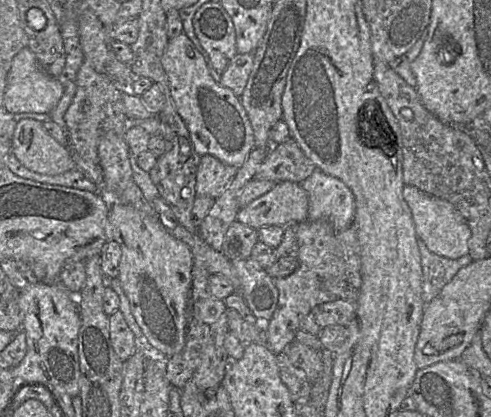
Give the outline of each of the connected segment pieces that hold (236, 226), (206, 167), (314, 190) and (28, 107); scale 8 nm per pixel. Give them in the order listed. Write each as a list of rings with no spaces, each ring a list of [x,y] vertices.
[[[235,220],[226,232],[221,252],[230,260],[246,260],[258,241],[258,230]]]
[[[201,156],[196,175],[196,196],[217,199],[228,188],[235,177],[237,168],[230,166],[215,156]]]
[[[316,167],[301,185],[308,194],[308,220],[326,219],[337,232],[353,225],[355,196],[343,181]]]
[[[25,47],[13,58],[7,74],[3,106],[10,113],[49,113],[57,105],[63,93],[58,78],[48,75],[39,65],[35,54]]]

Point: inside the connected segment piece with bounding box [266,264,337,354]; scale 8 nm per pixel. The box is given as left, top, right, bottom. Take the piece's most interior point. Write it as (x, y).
(300, 292)

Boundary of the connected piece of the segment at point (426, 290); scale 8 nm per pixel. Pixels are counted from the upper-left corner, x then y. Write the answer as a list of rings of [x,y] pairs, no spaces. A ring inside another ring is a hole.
[[[419,238],[418,248],[422,266],[422,299],[426,306],[440,294],[461,269],[469,266],[473,260],[468,255],[456,260],[435,255]]]

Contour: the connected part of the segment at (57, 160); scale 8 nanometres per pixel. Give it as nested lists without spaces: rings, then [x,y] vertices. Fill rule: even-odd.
[[[21,119],[11,138],[11,153],[26,168],[41,174],[57,175],[76,169],[67,146],[61,145],[35,119]]]

